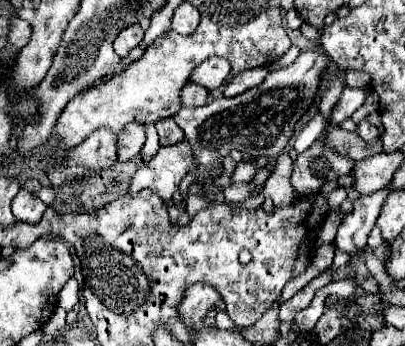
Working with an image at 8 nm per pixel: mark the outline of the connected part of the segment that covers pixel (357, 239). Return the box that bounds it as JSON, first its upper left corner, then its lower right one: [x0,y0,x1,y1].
[336,186,388,252]

